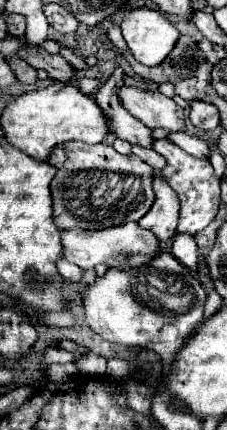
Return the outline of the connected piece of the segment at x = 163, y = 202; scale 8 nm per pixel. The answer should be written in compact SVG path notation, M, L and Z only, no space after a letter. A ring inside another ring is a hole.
M155 170L155 202L149 214L145 214L145 218L139 220L139 224L151 228L161 242L171 240L177 234L177 222L179 222L177 202L179 202L177 194L173 194L173 190L169 190L169 186L161 182L161 174L159 170Z

